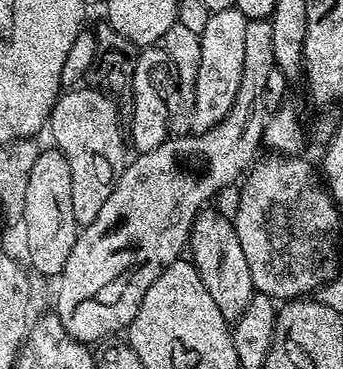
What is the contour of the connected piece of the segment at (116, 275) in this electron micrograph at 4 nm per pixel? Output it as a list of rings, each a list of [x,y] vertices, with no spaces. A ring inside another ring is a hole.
[[[271,19],[267,20],[248,20],[246,22],[246,34],[242,37],[242,54],[246,58],[246,62],[242,66],[242,82],[238,86],[238,94],[234,94],[234,106],[230,106],[230,110],[226,114],[226,118],[222,118],[222,122],[218,122],[215,126],[210,129],[209,132],[201,132],[199,134],[189,134],[187,136],[178,136],[173,135],[171,138],[166,139],[162,142],[162,146],[158,146],[158,150],[150,150],[149,152],[141,152],[135,158],[137,160],[129,159],[124,166],[123,174],[118,178],[118,182],[114,186],[114,190],[110,194],[110,198],[106,198],[106,203],[102,205],[102,210],[98,214],[98,218],[94,218],[94,222],[90,222],[90,226],[86,226],[85,228],[80,228],[79,231],[76,233],[76,241],[74,242],[74,250],[70,250],[70,258],[66,258],[66,266],[63,270],[60,271],[58,279],[55,281],[56,284],[56,308],[54,308],[54,315],[57,316],[58,319],[62,322],[62,326],[66,326],[66,330],[72,337],[79,342],[79,344],[86,344],[89,346],[95,345],[95,340],[104,340],[107,341],[109,338],[107,336],[112,336],[115,332],[123,333],[125,329],[128,327],[128,323],[134,318],[134,314],[138,314],[138,306],[142,306],[142,297],[146,295],[146,290],[150,290],[150,286],[154,283],[154,278],[158,278],[158,274],[162,274],[162,270],[166,270],[166,266],[170,266],[176,260],[181,259],[185,255],[186,249],[189,247],[190,244],[190,237],[192,234],[192,223],[196,220],[196,215],[205,207],[204,204],[207,202],[208,199],[211,198],[212,195],[215,194],[219,188],[224,188],[227,184],[235,185],[237,181],[241,179],[247,173],[248,169],[252,167],[254,161],[257,159],[258,153],[256,151],[261,151],[262,145],[264,143],[264,127],[268,125],[268,118],[270,115],[270,109],[266,106],[266,94],[264,91],[266,90],[266,81],[270,79],[270,70],[276,67],[276,59],[274,58],[274,26],[272,25]]]

